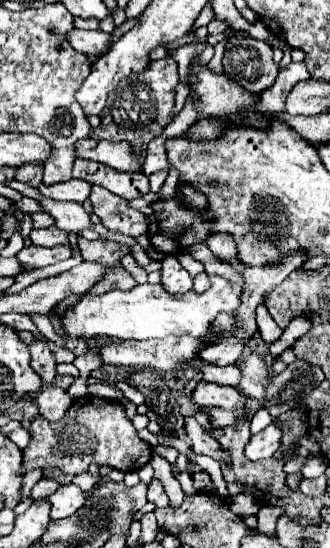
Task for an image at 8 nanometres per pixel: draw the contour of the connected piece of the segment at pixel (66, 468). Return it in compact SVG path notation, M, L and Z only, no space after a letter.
M82 396L72 402L68 412L58 422L48 422L40 414L30 420L30 444L22 450L22 466L20 474L24 476L28 470L44 470L44 468L60 468L64 474L80 474L86 472L92 462L98 466L108 464L116 470L130 472L140 470L152 458L152 448L138 438L136 428L126 418L124 406L98 396Z

